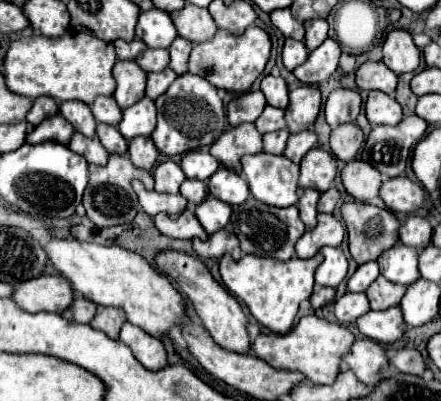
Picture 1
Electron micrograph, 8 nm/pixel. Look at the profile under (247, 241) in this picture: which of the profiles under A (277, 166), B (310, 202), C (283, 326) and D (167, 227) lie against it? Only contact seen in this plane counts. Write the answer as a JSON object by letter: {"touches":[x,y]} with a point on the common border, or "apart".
{"A":{"touches":[270,204]},"B":{"touches":[300,217]},"C":{"touches":[269,256]},"D":"apart"}

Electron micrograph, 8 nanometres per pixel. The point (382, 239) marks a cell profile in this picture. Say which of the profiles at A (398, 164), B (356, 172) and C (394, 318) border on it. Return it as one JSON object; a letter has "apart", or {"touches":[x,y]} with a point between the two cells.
{"A":"apart","B":{"touches":[357,200]},"C":"apart"}

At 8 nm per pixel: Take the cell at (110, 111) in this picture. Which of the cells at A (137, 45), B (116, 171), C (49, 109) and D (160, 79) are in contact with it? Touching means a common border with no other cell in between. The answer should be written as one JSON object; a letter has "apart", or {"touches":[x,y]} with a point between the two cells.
{"A":"apart","B":"apart","C":"apart","D":"apart"}

